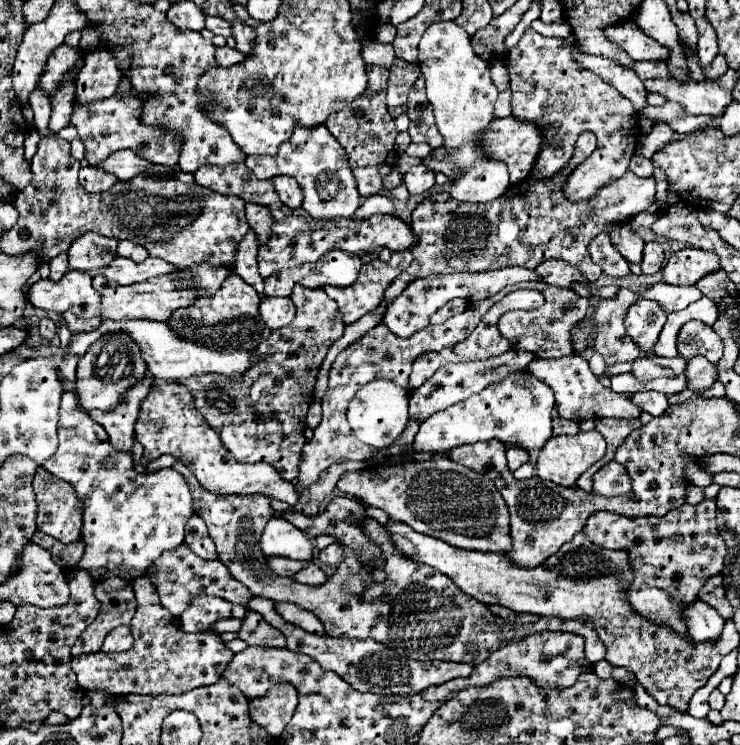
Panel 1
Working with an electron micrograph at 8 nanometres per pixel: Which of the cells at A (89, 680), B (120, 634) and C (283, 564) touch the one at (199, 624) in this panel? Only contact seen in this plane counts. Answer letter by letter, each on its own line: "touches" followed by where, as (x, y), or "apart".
A: touches (190, 632)
B: apart
C: apart

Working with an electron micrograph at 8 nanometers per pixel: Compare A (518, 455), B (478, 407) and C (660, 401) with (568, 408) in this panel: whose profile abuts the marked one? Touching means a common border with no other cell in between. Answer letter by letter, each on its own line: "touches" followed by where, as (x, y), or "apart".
A: apart
B: touches (545, 384)
C: touches (633, 403)

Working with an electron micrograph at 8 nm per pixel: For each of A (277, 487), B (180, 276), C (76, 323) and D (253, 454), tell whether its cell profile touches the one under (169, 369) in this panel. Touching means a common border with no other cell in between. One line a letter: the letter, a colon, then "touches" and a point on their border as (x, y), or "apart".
A: touches (165, 380)
B: touches (133, 319)
C: touches (90, 330)
D: touches (222, 373)

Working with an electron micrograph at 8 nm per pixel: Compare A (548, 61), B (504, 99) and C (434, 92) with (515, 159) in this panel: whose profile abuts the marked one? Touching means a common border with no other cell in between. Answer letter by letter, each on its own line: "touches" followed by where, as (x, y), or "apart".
A: touches (543, 136)
B: touches (503, 117)
C: touches (493, 157)

